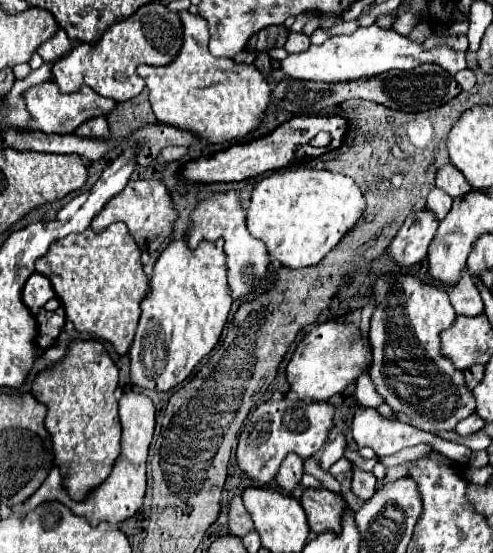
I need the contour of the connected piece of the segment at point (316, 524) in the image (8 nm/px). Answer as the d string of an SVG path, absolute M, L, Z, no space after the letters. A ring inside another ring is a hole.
M324 487L320 489L304 489L300 503L306 511L308 517L308 525L314 533L322 533L326 529L332 531L340 531L340 515L344 509L344 501L342 497L338 497L338 493L332 493Z

